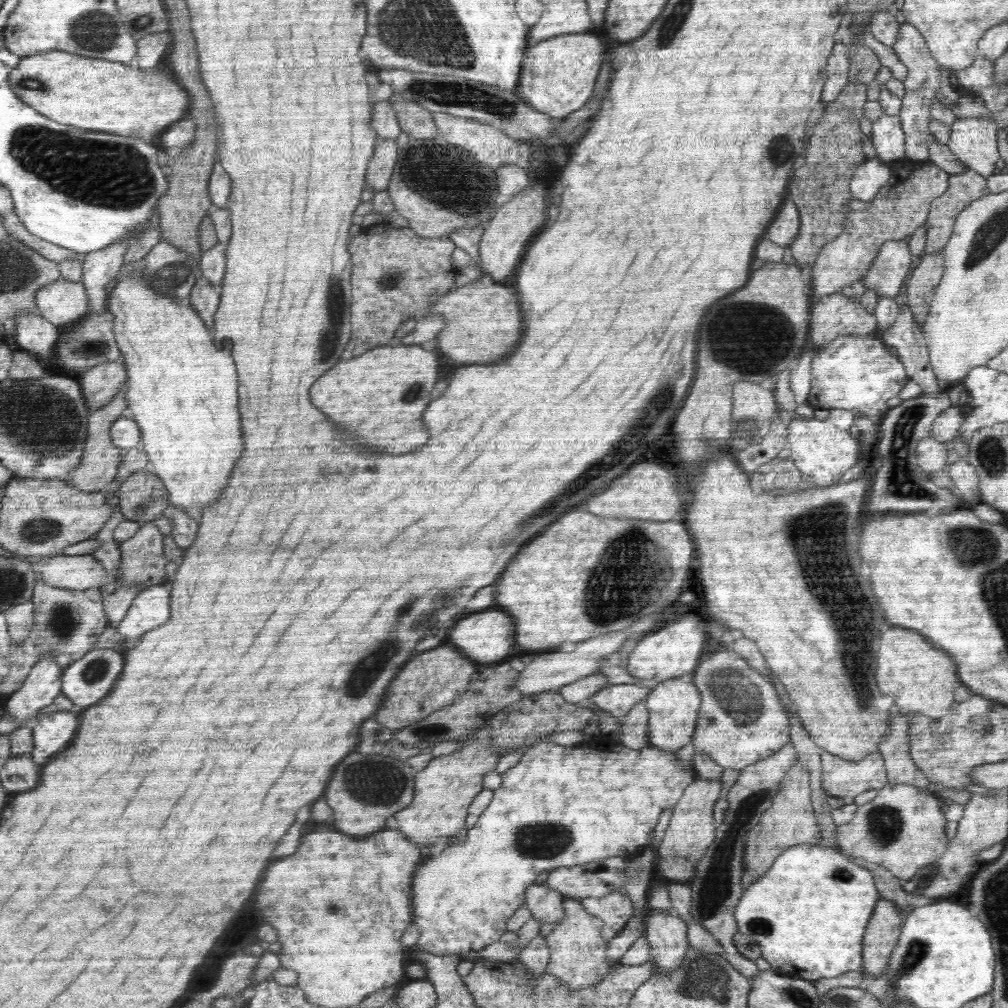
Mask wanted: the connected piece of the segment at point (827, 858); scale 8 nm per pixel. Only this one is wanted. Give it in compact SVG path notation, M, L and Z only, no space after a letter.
M825 843L798 844L777 856L764 876L747 881L742 898L734 908L734 917L739 932L756 939L761 956L775 972L793 977L832 978L860 971L864 932L879 898L872 873L850 856Z

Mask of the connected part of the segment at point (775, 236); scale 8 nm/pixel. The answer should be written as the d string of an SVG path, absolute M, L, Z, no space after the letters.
M787 197L783 201L776 218L768 226L764 238L778 246L787 248L796 240L800 230L800 213L794 201Z

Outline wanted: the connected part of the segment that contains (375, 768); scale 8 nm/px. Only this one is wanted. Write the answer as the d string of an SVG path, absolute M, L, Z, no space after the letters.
M350 754L346 756L332 774L332 780L324 792L328 806L334 810L334 826L338 832L350 836L366 836L384 828L384 820L406 808L414 796L417 770L408 767L396 755Z

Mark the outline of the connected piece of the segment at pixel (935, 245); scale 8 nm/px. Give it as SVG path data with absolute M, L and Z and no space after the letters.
M969 167L962 174L950 174L946 192L935 198L926 222L927 244L925 254L943 251L952 237L953 228L960 212L972 201L988 196L987 177Z

